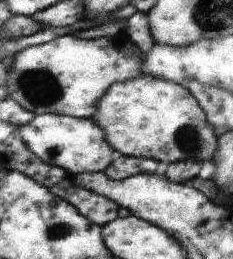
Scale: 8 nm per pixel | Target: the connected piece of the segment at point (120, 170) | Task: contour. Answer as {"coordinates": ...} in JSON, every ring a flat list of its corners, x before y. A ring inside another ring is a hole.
{"coordinates":[[116,154,112,165,105,173,111,179,125,179,139,174,163,175,168,165,154,159]]}

